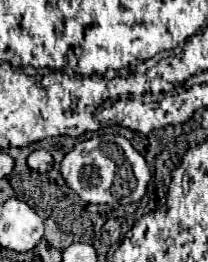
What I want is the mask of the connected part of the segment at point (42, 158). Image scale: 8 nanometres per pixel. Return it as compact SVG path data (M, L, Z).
M38 148L38 150L30 152L30 156L26 158L26 164L28 164L32 170L38 170L38 172L48 172L48 170L52 168L54 160L52 160L52 156L50 156L46 150Z

